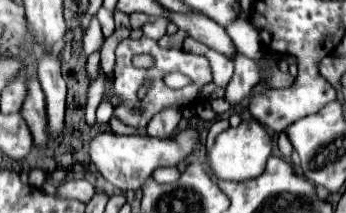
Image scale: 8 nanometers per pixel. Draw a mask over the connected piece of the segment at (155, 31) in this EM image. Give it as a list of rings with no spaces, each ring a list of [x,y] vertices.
[[[165,17],[156,18],[154,21],[146,23],[141,27],[143,34],[154,40],[159,40],[166,34],[166,29],[171,21]]]

